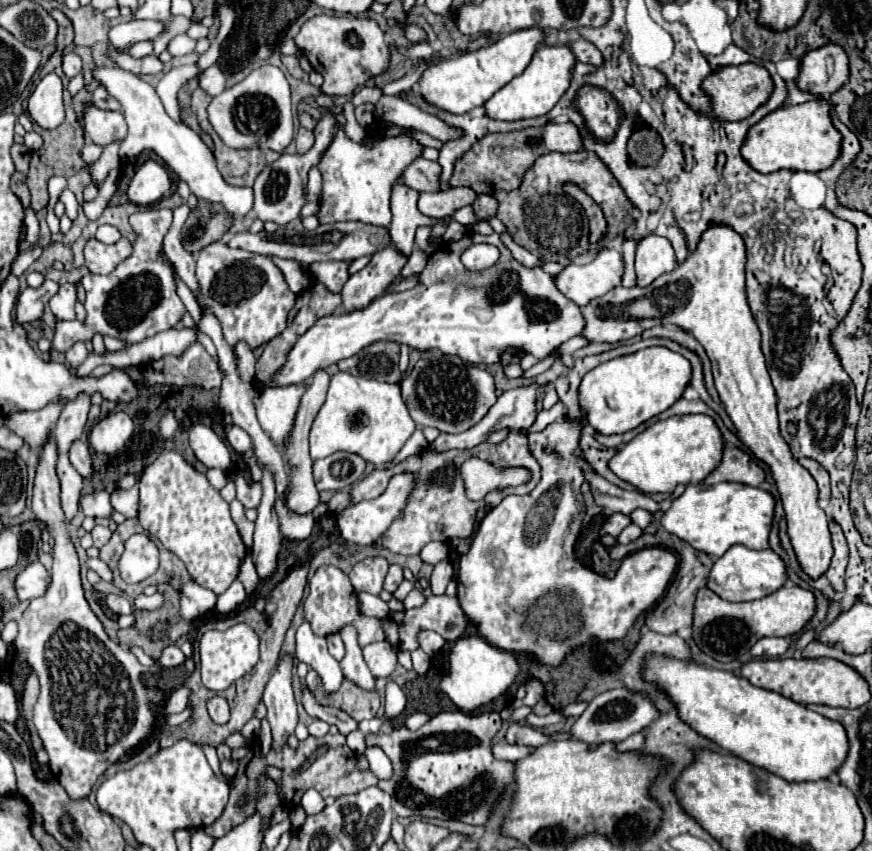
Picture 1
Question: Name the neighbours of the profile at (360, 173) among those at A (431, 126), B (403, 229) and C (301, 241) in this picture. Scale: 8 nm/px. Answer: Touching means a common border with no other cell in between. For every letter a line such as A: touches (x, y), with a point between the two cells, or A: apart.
A: touches (410, 127)
B: touches (389, 206)
C: touches (356, 220)

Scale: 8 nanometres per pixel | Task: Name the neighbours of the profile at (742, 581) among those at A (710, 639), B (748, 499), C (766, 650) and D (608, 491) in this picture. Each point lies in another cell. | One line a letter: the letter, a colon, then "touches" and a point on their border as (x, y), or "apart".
A: touches (744, 600)
B: touches (743, 546)
C: apart
D: apart

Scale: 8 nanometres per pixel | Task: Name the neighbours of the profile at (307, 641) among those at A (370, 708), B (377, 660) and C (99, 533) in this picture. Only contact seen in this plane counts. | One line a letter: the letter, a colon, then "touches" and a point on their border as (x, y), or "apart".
A: touches (322, 684)
B: apart
C: apart

